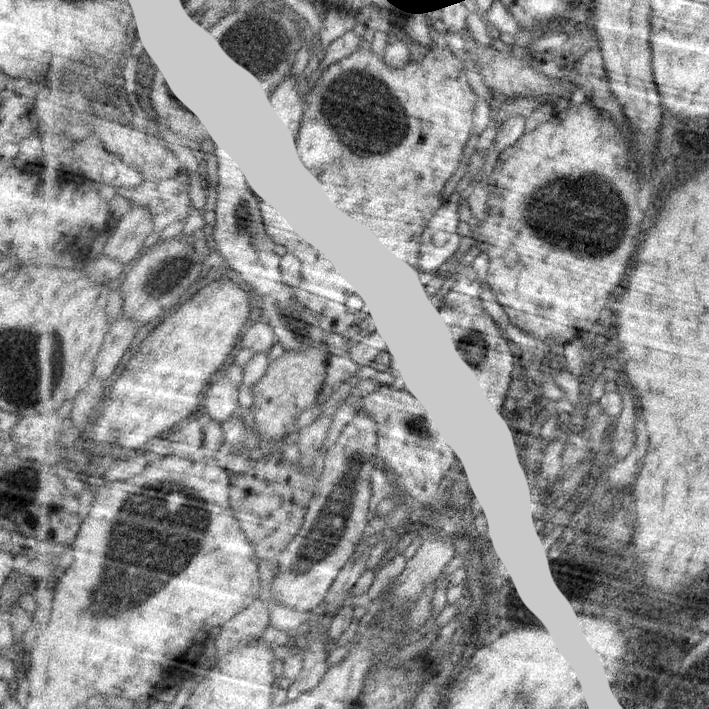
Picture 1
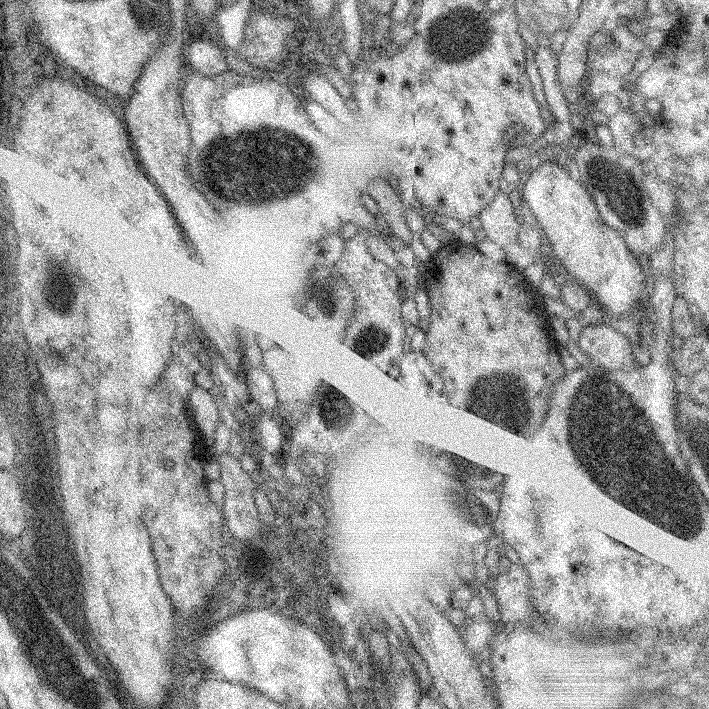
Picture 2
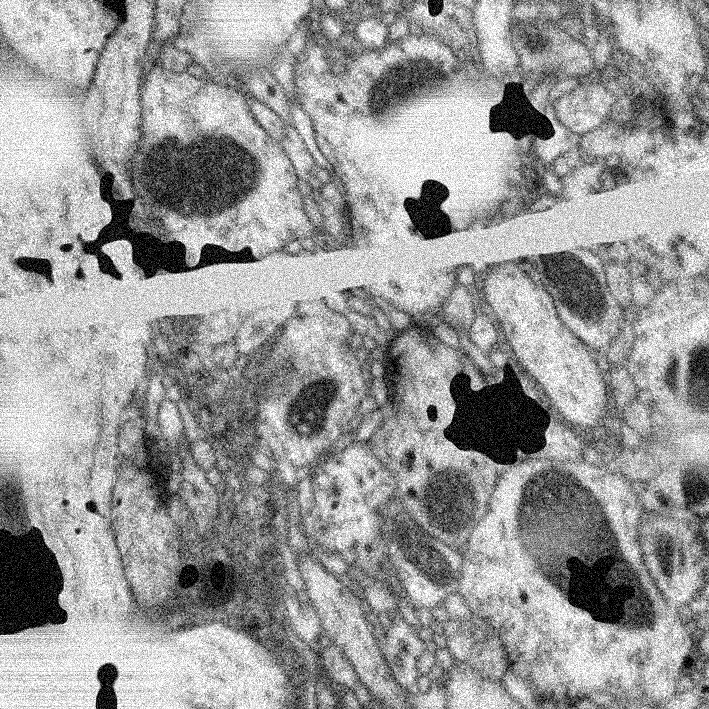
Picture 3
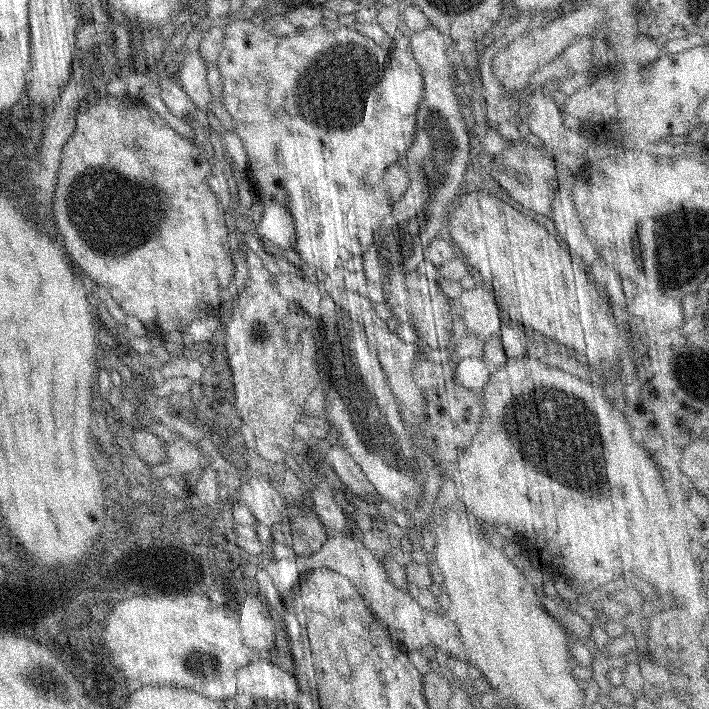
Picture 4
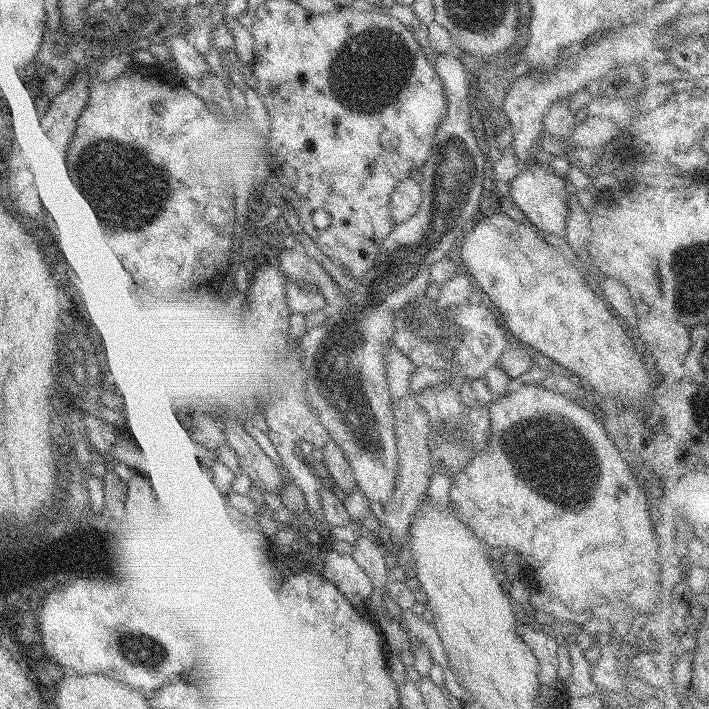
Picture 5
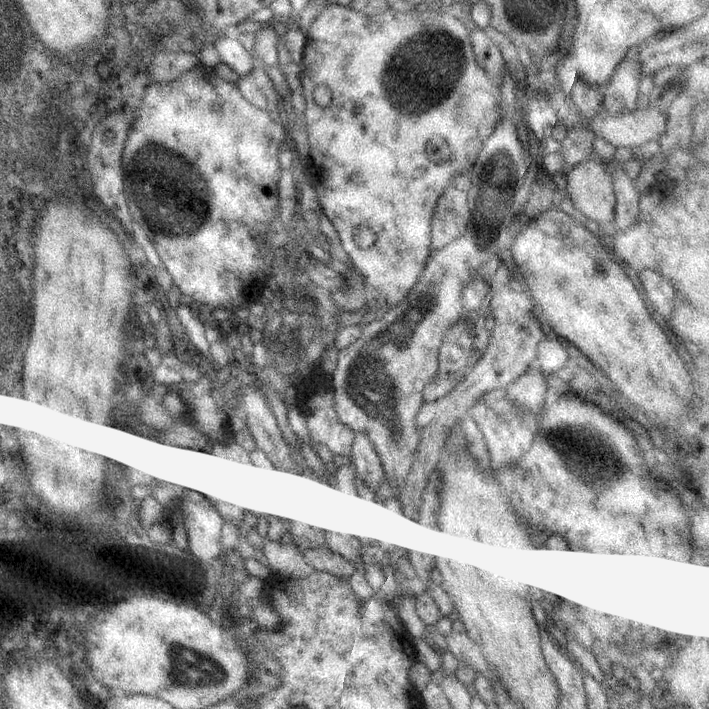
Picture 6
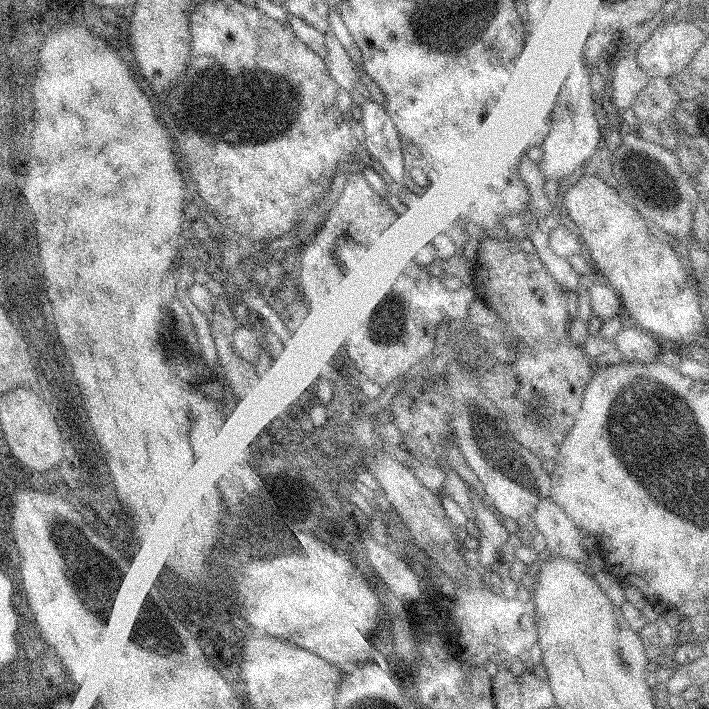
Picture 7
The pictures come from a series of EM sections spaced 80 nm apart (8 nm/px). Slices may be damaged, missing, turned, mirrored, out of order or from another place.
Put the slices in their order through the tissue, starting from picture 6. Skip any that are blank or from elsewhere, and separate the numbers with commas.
6, 5, 4, 1, 7, 3, 2

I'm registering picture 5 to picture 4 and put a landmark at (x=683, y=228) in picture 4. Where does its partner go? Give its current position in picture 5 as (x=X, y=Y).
(x=702, y=260)

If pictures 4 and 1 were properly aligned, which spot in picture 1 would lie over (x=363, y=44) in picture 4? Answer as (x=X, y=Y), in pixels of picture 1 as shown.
(x=342, y=69)

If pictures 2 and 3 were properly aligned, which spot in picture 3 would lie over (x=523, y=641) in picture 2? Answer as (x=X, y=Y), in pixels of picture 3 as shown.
(x=485, y=707)

